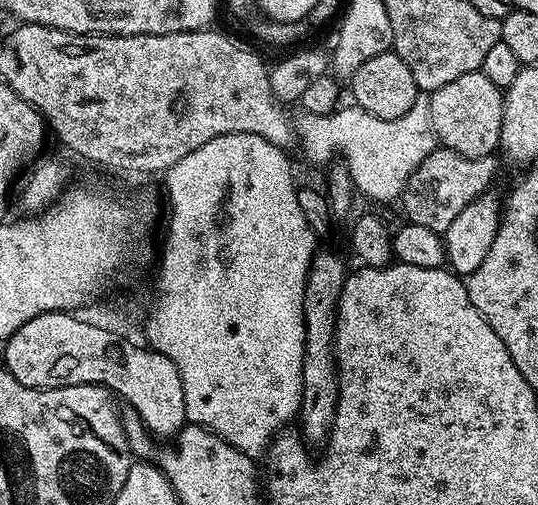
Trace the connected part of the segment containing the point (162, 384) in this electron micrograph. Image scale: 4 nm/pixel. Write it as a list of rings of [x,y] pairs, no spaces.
[[[141,346],[136,354],[136,372],[128,374],[126,378],[126,395],[123,403],[133,408],[142,418],[153,437],[175,437],[181,428],[185,427],[188,415],[186,414],[186,394],[182,394],[182,374],[178,374],[178,366],[166,358],[166,354],[156,352],[147,346]]]

